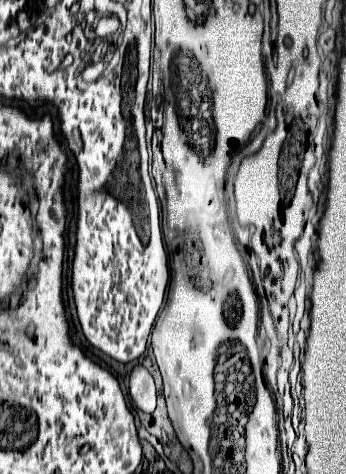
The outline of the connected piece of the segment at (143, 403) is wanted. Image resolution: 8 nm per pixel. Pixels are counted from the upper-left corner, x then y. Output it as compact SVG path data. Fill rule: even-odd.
M135 366L129 376L128 387L129 398L133 406L145 414L151 414L157 406L157 392L155 392L155 382L153 376L149 374L147 368Z

